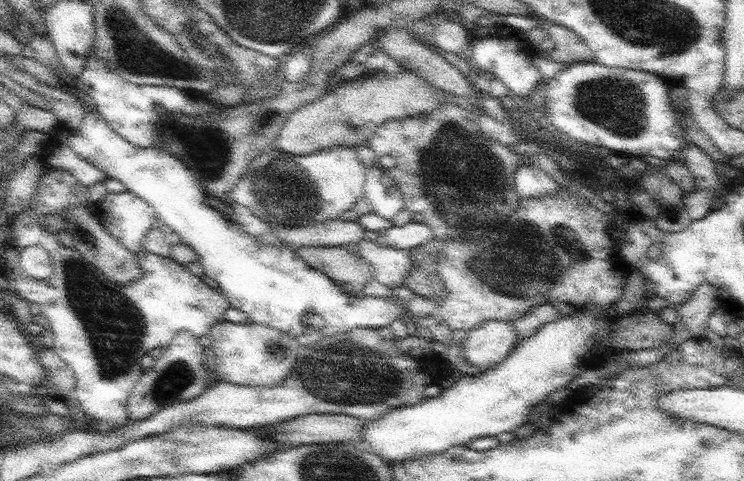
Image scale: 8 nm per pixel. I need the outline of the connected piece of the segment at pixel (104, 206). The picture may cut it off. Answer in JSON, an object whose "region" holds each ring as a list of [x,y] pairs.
{"region":[[[126,190],[118,194],[108,191],[94,206],[94,215],[120,243],[136,254],[146,250],[146,233],[159,221],[150,203]]]}

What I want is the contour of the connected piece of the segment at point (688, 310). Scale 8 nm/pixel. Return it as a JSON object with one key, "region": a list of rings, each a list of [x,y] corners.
{"region":[[[702,284],[694,290],[690,298],[676,310],[682,316],[682,322],[686,323],[694,338],[704,337],[704,328],[708,327],[710,314],[721,306],[718,289],[710,284]]]}

